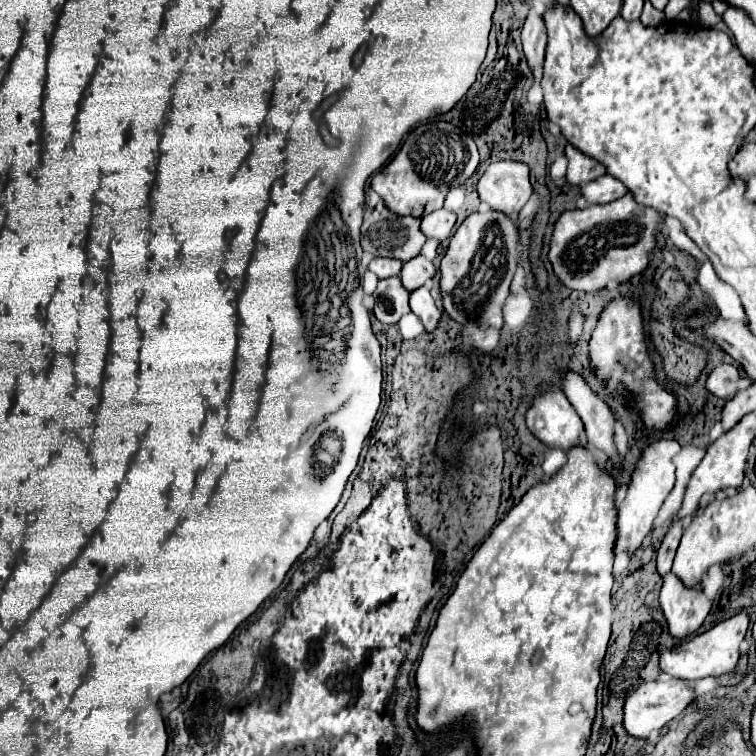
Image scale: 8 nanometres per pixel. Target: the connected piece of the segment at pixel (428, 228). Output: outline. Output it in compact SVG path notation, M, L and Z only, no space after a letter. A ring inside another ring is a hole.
M437 209L429 215L423 217L421 221L421 231L429 237L429 239L437 239L437 241L443 241L451 235L451 229L455 225L455 219L457 215L449 209Z

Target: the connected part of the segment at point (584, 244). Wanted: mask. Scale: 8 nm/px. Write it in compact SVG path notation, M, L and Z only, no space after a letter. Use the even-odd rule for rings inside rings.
M629 193L607 205L565 211L553 227L547 259L557 279L569 289L599 293L611 283L623 285L647 267L659 221L661 215L655 209L641 207Z

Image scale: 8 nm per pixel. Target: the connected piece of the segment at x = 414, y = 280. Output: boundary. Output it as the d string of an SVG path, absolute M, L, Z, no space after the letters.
M423 255L411 259L411 261L405 261L403 263L403 269L401 269L401 281L403 281L403 287L407 291L415 291L419 289L421 285L425 285L425 281L433 279L437 273L435 265L425 259Z

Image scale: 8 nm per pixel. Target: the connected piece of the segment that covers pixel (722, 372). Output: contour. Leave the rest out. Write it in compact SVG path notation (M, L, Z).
M721 363L721 365L717 365L709 373L709 377L707 377L707 389L715 397L727 399L727 397L731 397L731 395L737 393L737 387L735 387L737 379L739 379L739 369L735 365Z

